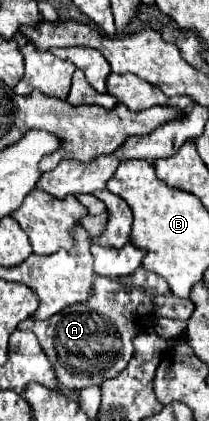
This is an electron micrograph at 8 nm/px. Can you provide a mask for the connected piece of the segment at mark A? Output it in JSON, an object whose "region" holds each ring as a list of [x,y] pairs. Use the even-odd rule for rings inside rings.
{"region":[[[143,266],[121,280],[97,276],[93,284],[93,296],[87,302],[69,306],[49,320],[29,318],[19,324],[19,330],[29,330],[37,336],[55,366],[57,380],[69,390],[99,386],[103,380],[119,376],[135,354],[133,338],[145,332],[153,320],[153,298],[171,294],[169,284]]]}

